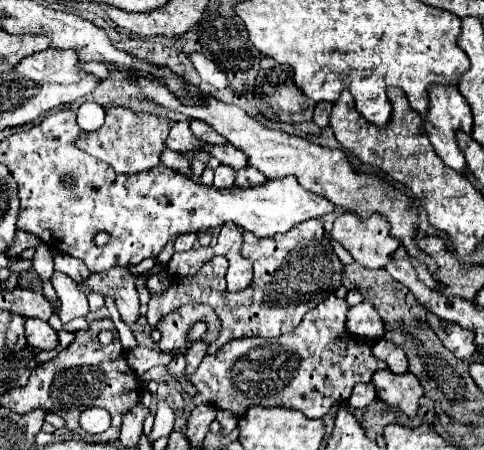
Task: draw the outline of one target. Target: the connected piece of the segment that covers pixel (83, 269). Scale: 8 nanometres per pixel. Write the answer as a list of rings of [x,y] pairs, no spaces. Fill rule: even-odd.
[[[57,252],[53,256],[53,264],[55,264],[55,270],[61,270],[65,274],[69,274],[75,282],[87,282],[87,276],[91,276],[89,268],[85,266],[83,260],[79,258],[73,258],[69,254],[63,254],[63,252]]]

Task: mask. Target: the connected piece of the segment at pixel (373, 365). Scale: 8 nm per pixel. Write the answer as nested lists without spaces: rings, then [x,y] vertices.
[[[327,296],[319,306],[315,306],[307,316],[303,316],[299,328],[287,336],[279,336],[275,340],[263,340],[263,338],[239,338],[227,342],[223,348],[217,350],[213,356],[205,356],[199,364],[197,372],[187,376],[187,380],[197,388],[197,394],[191,396],[191,402],[195,406],[199,404],[211,404],[221,410],[233,412],[237,418],[241,418],[249,406],[283,406],[283,408],[295,408],[301,410],[307,418],[323,418],[329,414],[329,410],[347,400],[353,392],[353,386],[359,382],[371,382],[371,376],[375,370],[385,368],[383,362],[375,360],[371,354],[369,344],[355,342],[353,336],[345,330],[345,314],[349,306],[345,300],[337,296]]]

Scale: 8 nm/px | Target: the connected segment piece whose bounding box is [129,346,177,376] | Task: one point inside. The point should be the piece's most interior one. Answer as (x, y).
(142, 359)

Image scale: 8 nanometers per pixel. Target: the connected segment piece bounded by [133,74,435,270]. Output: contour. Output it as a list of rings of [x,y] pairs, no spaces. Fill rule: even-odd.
[[[133,74],[133,78],[137,80],[139,92],[147,100],[155,102],[161,108],[177,110],[177,112],[181,112],[181,114],[185,114],[189,118],[199,118],[199,120],[207,122],[231,146],[239,148],[247,156],[247,162],[251,166],[255,166],[257,170],[261,170],[267,178],[281,178],[281,176],[289,176],[291,174],[291,176],[297,178],[301,188],[305,188],[305,190],[309,190],[309,192],[313,192],[317,196],[325,196],[333,204],[339,204],[339,206],[343,206],[347,210],[353,210],[359,218],[367,218],[367,216],[371,216],[371,212],[383,214],[389,220],[389,224],[391,224],[391,234],[403,242],[403,246],[407,248],[409,256],[413,256],[417,260],[423,260],[427,266],[431,266],[435,270],[435,262],[431,260],[431,256],[427,256],[423,250],[419,250],[419,246],[413,240],[419,220],[417,220],[417,210],[411,208],[407,196],[403,196],[401,192],[397,192],[389,184],[381,184],[377,176],[363,176],[363,174],[359,176],[351,168],[351,164],[347,162],[347,158],[345,158],[345,154],[341,150],[323,148],[323,146],[311,144],[311,142],[307,142],[303,138],[289,136],[289,134],[279,132],[279,130],[269,130],[269,128],[261,126],[255,118],[247,116],[245,110],[241,110],[237,106],[231,106],[231,104],[225,104],[225,102],[219,102],[219,100],[211,98],[209,94],[199,92],[193,86],[185,86],[185,90],[187,90],[189,96],[195,96],[195,98],[201,100],[199,106],[183,104],[179,100],[179,96],[173,94],[157,78],[147,78],[147,76],[139,76],[139,74]]]

